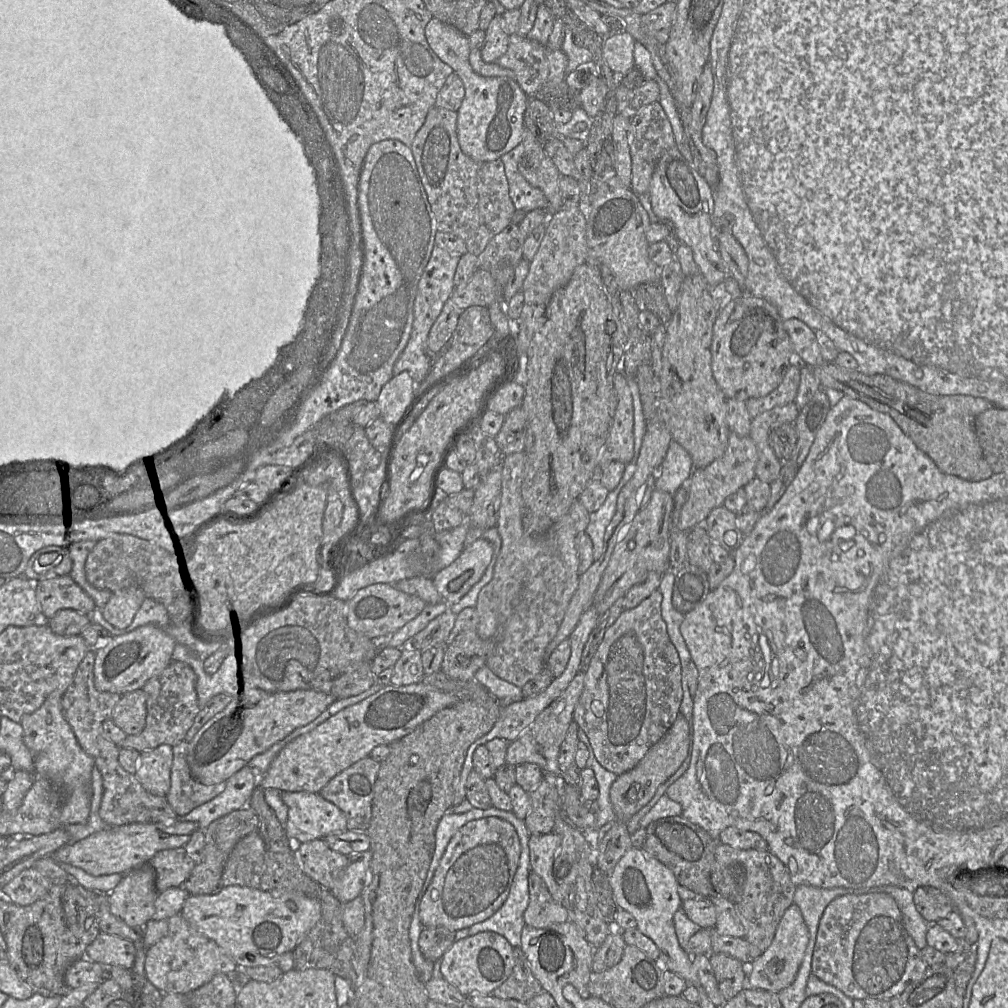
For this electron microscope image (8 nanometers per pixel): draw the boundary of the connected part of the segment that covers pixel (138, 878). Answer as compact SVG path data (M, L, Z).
M146 864L126 874L107 895L112 914L135 927L154 919L158 894L155 870Z

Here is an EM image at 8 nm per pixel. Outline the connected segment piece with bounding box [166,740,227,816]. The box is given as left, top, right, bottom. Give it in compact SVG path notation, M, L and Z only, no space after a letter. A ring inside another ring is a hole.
M186 740L173 746L172 750L171 786L166 800L178 816L184 816L222 794L227 787L227 781L205 785L196 780L187 761L188 742Z

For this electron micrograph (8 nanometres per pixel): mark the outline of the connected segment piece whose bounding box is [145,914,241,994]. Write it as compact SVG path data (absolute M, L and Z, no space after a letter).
M181 914L170 917L168 925L167 935L146 950L145 958L147 979L164 994L188 994L208 983L216 974L224 973L232 976L241 969L231 956L213 940L196 930Z

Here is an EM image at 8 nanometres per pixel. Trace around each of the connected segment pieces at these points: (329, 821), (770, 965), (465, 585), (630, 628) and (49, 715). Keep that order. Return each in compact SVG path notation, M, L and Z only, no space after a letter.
M280 791L288 808L285 830L292 841L303 843L347 830L347 819L341 809L320 793Z
M792 903L785 911L770 946L750 967L746 967L748 985L752 989L779 993L789 987L796 978L809 941L809 931L799 907Z
M479 538L464 548L459 557L448 567L438 571L433 584L443 600L455 604L482 578L492 561L492 544Z
M657 589L638 606L625 609L605 632L597 652L586 671L584 688L576 704L573 719L561 745L559 768L566 784L580 787L581 770L576 764L579 728L588 736L597 761L616 775L634 768L649 749L659 742L680 714L683 698L681 663L661 615L662 594Z
M50 694L38 709L22 716L23 741L33 756L38 777L47 778L65 792L58 812L58 824L84 824L91 812L91 780L95 764L93 758L80 746L65 719L61 697L59 694Z

